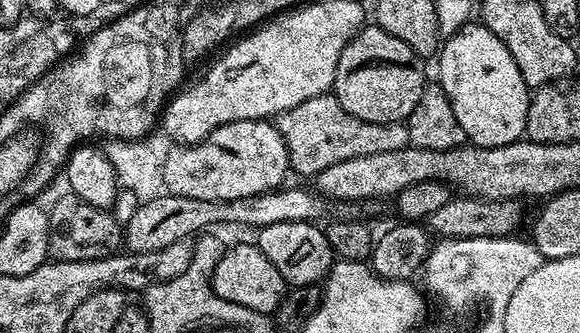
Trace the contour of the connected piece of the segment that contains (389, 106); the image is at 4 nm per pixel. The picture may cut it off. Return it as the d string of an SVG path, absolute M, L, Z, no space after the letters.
M365 24L363 28L348 42L344 43L342 56L338 56L338 66L334 76L331 93L336 95L338 104L350 112L350 116L358 116L358 120L386 124L387 122L404 122L414 112L414 104L418 104L418 96L422 96L426 85L424 66L420 55L410 48L410 44L402 44L398 36L390 36L380 26Z

